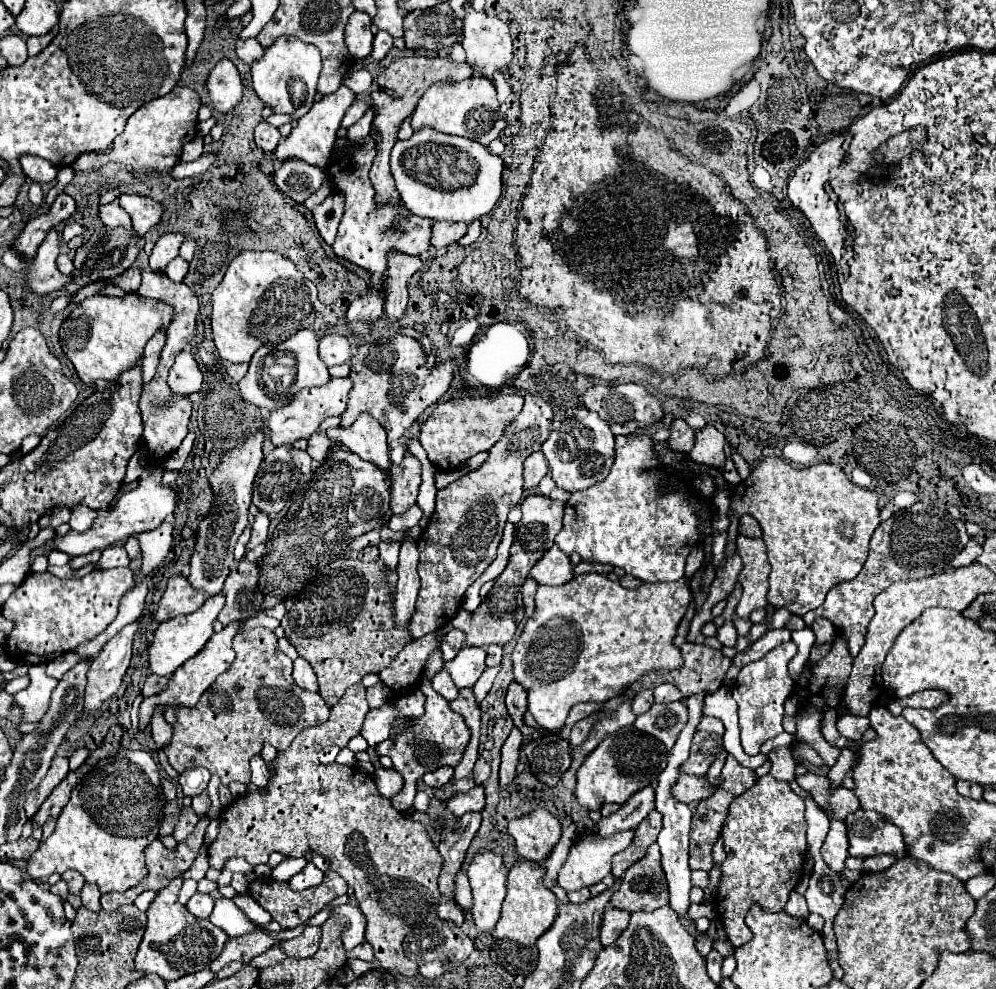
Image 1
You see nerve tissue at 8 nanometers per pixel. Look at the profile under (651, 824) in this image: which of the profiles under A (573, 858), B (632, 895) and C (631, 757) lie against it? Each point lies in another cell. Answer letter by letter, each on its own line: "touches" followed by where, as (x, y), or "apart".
A: touches (621, 851)
B: touches (637, 860)
C: apart

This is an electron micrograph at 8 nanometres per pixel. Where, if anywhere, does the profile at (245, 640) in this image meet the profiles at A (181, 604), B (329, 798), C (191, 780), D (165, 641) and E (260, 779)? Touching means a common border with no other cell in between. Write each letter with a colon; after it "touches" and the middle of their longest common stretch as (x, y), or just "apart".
A: apart
B: touches (303, 730)
C: touches (196, 767)
D: apart
E: touches (249, 765)

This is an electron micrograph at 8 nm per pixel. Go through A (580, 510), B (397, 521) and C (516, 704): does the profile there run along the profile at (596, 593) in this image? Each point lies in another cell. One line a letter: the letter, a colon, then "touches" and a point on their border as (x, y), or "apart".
A: touches (662, 581)
B: apart
C: touches (525, 691)

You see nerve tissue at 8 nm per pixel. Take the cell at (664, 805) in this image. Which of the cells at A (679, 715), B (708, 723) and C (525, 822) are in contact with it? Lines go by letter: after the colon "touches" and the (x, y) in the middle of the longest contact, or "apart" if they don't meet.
A: touches (684, 725)
B: touches (699, 722)
C: apart

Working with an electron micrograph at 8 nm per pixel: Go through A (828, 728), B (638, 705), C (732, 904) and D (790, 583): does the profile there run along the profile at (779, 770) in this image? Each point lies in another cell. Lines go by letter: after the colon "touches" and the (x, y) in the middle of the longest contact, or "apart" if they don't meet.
A: apart
B: apart
C: touches (776, 778)
D: apart

